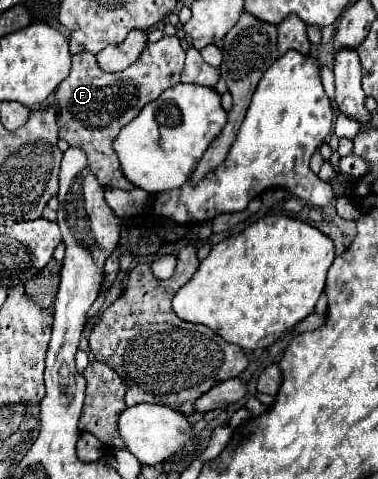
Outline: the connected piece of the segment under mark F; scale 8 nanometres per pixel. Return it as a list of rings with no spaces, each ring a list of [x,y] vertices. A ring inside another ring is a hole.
[[[162,37],[156,43],[148,43],[138,61],[116,75],[104,73],[92,53],[76,53],[72,57],[70,73],[58,85],[52,105],[58,109],[60,137],[66,139],[68,145],[80,145],[88,153],[88,167],[98,177],[102,187],[132,189],[132,183],[128,183],[122,175],[118,155],[112,149],[112,139],[140,113],[148,101],[158,99],[162,91],[180,83],[182,67],[184,49],[178,37]]]

